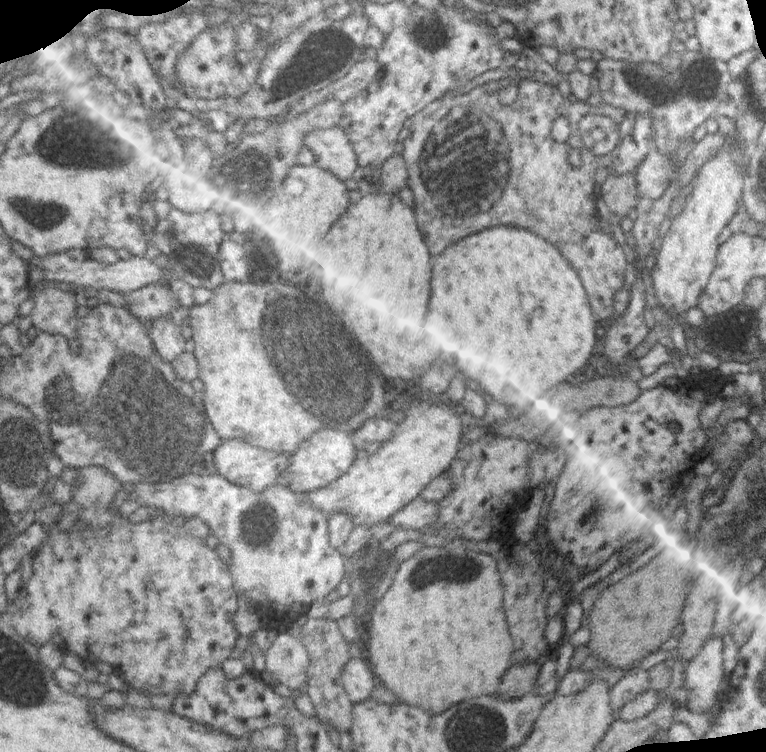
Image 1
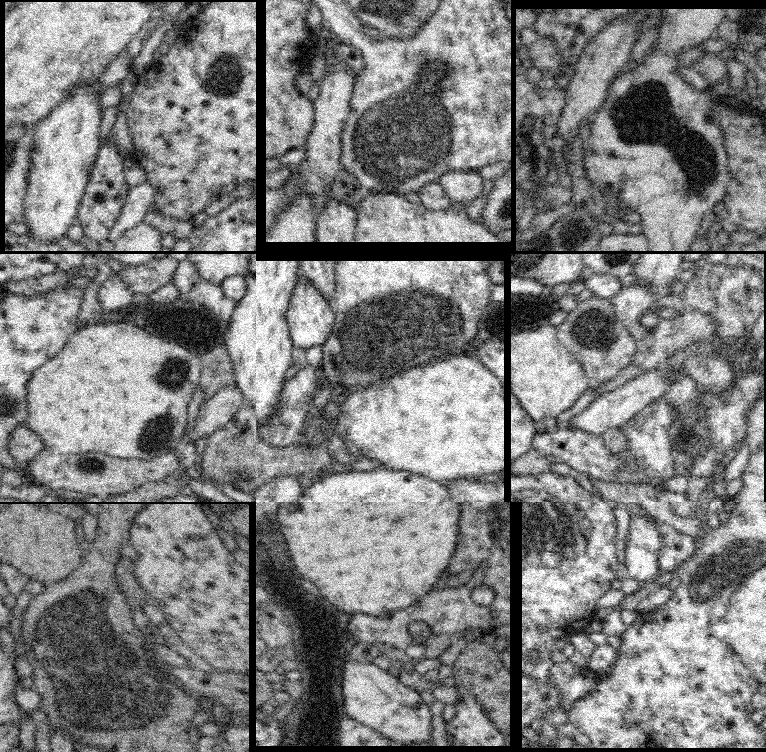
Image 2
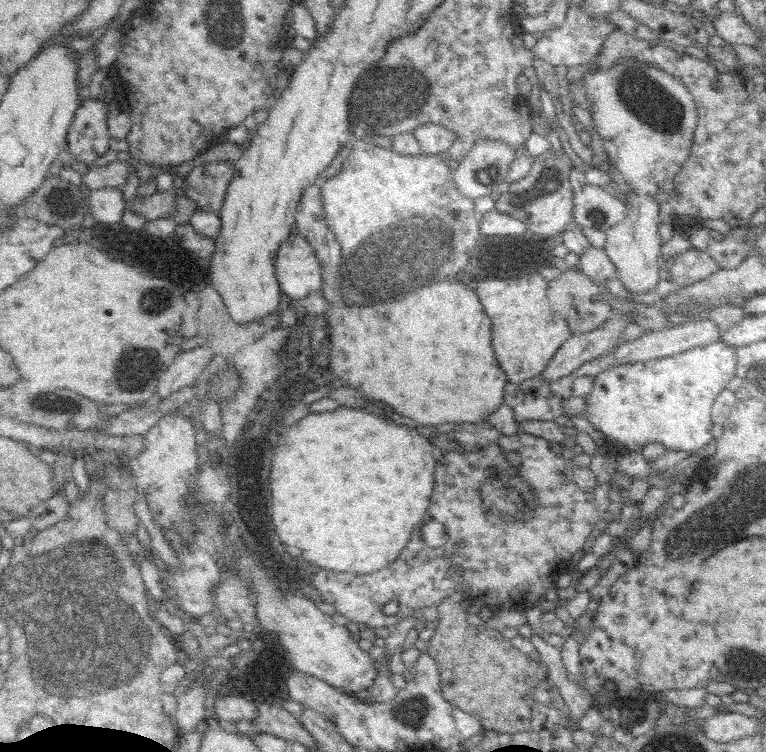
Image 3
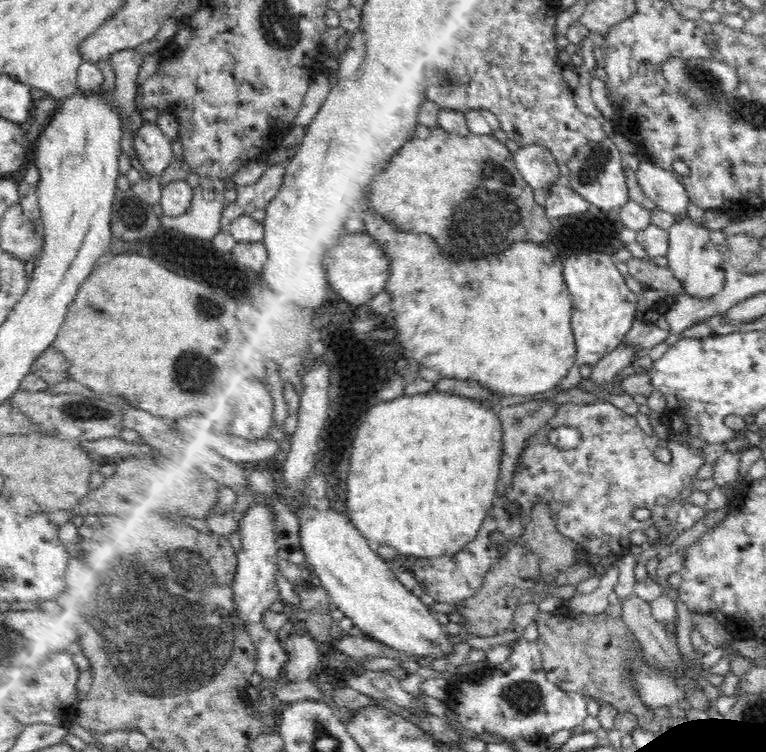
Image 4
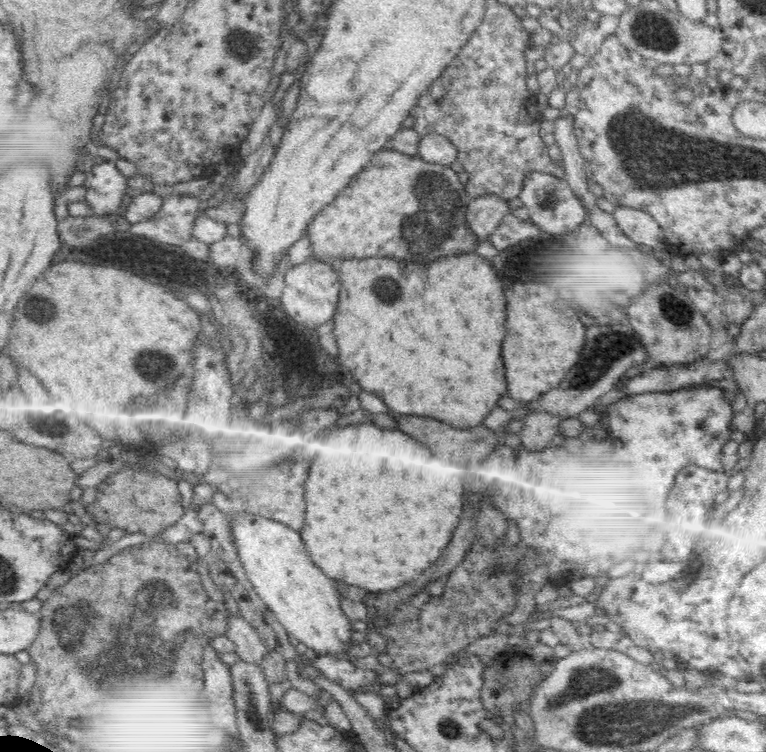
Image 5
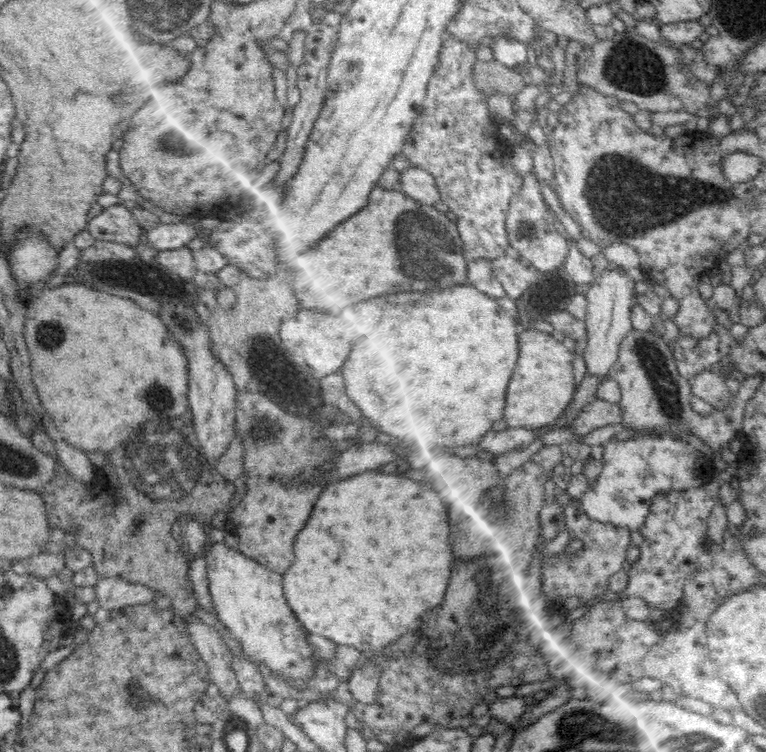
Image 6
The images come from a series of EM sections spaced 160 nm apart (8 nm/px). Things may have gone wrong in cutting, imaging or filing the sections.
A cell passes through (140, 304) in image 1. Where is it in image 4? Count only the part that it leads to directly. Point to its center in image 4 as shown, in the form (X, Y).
(537, 167)

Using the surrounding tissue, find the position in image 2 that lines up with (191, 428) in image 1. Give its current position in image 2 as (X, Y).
(383, 178)

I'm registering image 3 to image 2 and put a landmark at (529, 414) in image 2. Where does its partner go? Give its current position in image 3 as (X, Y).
(510, 374)

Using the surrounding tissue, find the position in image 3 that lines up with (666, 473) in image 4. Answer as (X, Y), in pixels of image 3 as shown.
(585, 510)

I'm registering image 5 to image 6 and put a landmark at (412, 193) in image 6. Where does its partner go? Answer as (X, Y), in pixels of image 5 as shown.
(418, 148)

